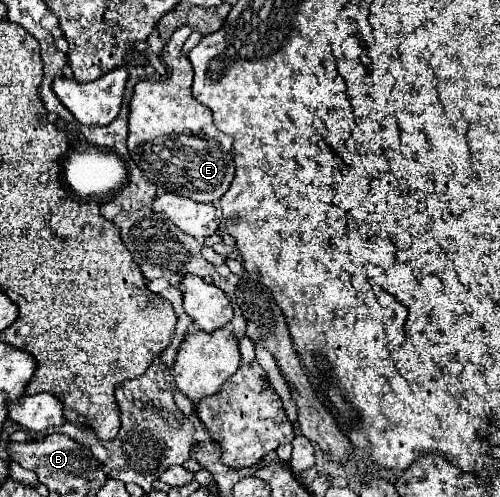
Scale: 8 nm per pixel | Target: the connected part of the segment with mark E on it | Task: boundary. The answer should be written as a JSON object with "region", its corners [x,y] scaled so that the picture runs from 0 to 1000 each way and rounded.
{"region":[[[360,52],[328,93],[328,121],[340,153],[328,163],[286,161],[268,175],[256,245],[256,306],[288,354],[332,386],[388,406],[440,402],[468,358],[468,282],[424,245],[424,225],[384,197],[384,129],[364,109],[364,93],[384,56]]]}

